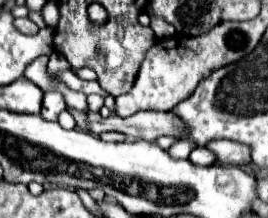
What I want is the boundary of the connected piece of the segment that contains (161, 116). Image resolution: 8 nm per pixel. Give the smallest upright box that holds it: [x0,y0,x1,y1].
[88,112,178,142]

